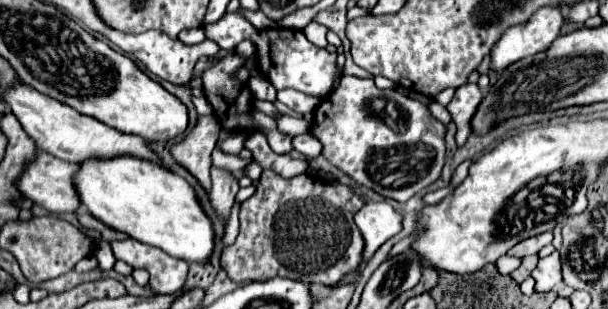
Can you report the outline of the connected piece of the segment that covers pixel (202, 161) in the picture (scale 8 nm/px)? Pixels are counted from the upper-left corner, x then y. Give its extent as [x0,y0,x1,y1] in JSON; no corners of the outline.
[171,116,221,190]

